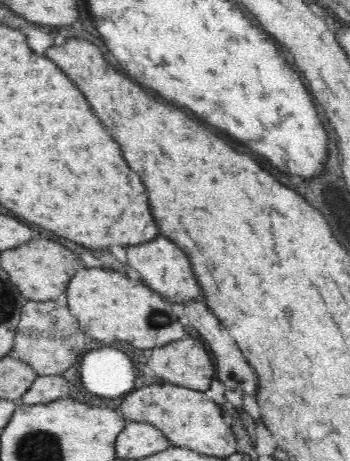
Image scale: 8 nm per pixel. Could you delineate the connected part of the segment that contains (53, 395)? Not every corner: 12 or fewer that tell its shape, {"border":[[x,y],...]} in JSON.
{"border":[[40,375],[18,404],[68,398],[72,385],[62,376]]}

